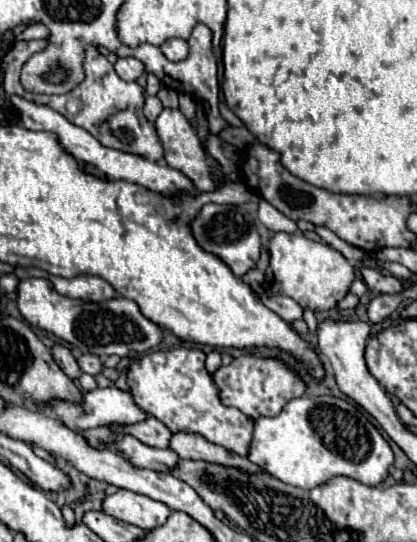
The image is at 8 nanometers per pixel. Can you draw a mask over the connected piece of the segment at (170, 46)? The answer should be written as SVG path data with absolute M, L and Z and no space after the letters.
M167 39L167 41L161 45L161 51L163 51L163 55L165 55L169 61L183 61L183 59L187 57L189 45L187 45L187 41L183 41L183 39Z

